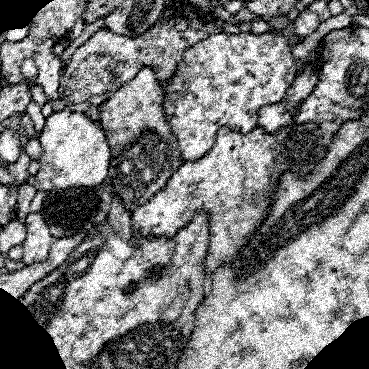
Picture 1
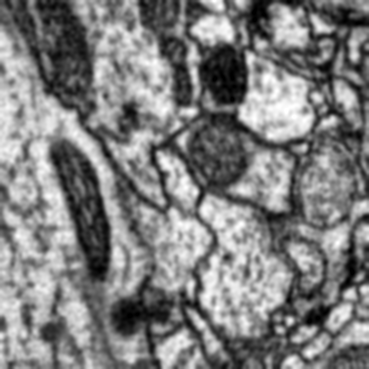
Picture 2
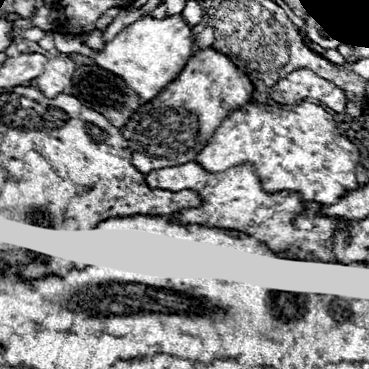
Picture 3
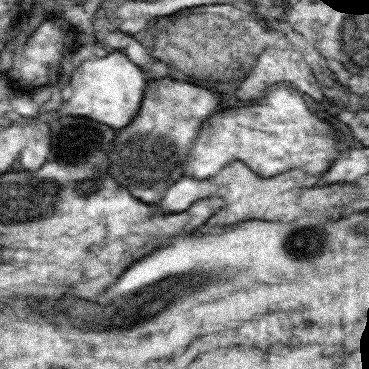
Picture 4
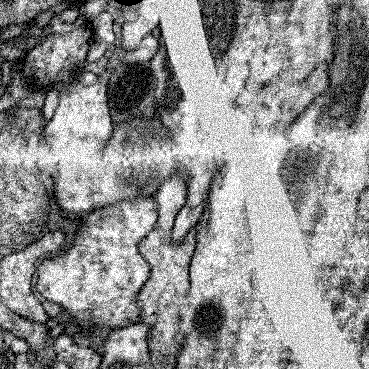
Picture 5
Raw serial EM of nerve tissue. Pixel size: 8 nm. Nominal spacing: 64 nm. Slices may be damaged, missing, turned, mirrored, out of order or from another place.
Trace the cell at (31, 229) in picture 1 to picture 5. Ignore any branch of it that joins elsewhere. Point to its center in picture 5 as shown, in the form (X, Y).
(145, 53)

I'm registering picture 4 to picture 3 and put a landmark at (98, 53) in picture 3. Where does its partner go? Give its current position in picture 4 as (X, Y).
(61, 103)

